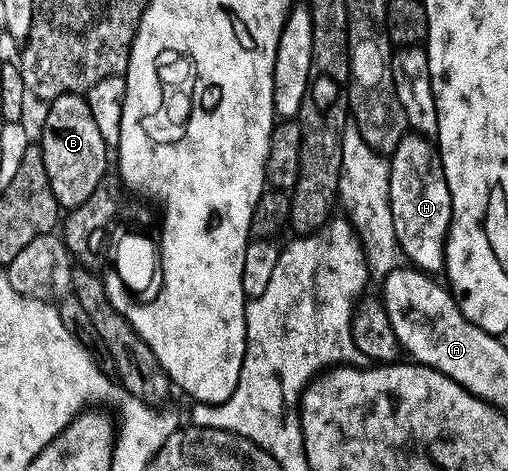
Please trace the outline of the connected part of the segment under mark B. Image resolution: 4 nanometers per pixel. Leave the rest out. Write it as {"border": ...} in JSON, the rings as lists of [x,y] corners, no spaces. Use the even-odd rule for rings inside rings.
{"border":[[[63,93],[53,101],[47,102],[48,114],[44,117],[44,130],[40,133],[38,144],[42,151],[42,159],[46,163],[46,175],[50,175],[50,191],[54,191],[54,199],[60,204],[61,210],[77,209],[86,199],[90,199],[94,187],[109,172],[108,153],[110,147],[106,139],[98,132],[94,123],[94,115],[90,115],[87,96],[79,93]]]}

